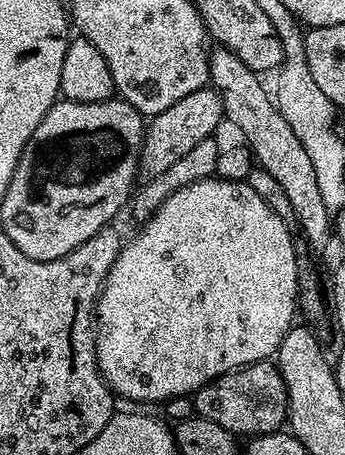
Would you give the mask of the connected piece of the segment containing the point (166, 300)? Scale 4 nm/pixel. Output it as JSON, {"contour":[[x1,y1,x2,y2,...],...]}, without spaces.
{"contour":[[213,175,201,181,190,183,186,187,182,187,176,191,174,195,170,195,170,199,166,199,166,203,162,203,162,207,158,207,158,211,153,217,151,217,149,221,143,222,143,224,139,226,139,229,140,234,138,234,129,245,128,242,121,244,118,259,114,259,114,267,110,267,110,271,104,280,104,286,100,289,100,298,96,301,96,312,94,314,94,324,96,326,96,365,100,368,101,375,104,376,104,382,117,398,125,397,128,401,159,401,159,403,165,403,174,400,175,397,195,395,199,389,204,385,210,384,214,379,218,379,227,373,233,373,236,369,242,369,245,365,253,365,259,361,269,360,269,358,279,350,282,339,288,334,289,329,291,329,294,324,294,318,292,318,292,316,297,316,298,313,295,253,297,242,294,240,294,233,288,229,286,223,270,209,267,203,263,201,262,197,254,191,254,188,248,185,247,180,223,181,222,178]]}

